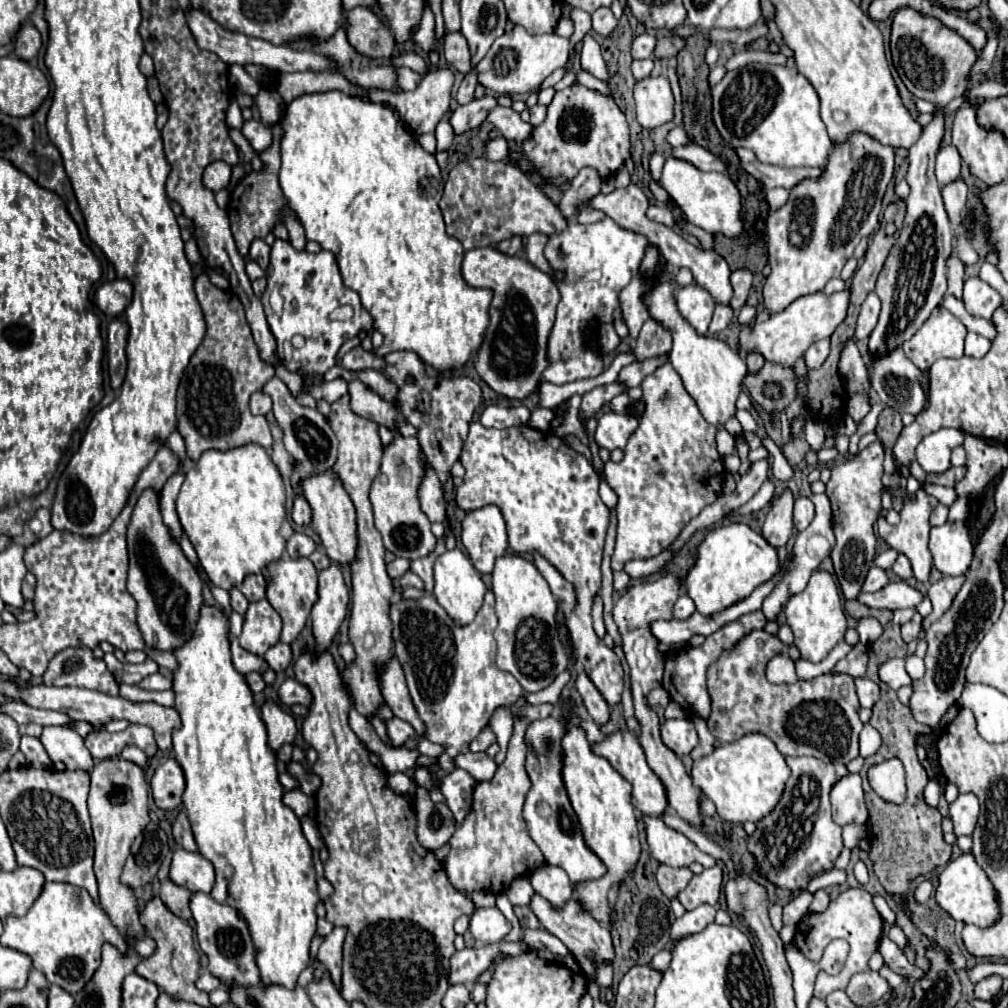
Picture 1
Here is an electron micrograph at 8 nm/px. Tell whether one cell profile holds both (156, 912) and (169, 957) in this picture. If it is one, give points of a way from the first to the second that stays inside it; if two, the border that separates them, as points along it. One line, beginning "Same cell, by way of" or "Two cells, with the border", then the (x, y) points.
Same cell, by way of (168, 945)

